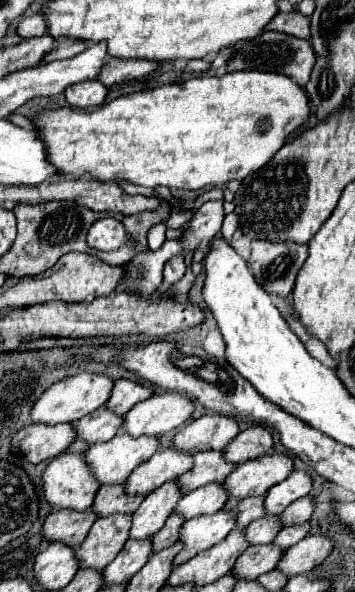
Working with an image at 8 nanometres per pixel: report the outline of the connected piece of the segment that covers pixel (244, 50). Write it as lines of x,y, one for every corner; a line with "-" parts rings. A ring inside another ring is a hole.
265,31
255,39
241,41
235,47
233,57
227,61
227,71
245,71
245,69
275,71
275,73
291,77
295,83
305,87
305,83
309,81
313,65
315,65
315,51
313,51
309,41
285,35
285,33
277,33
277,31

